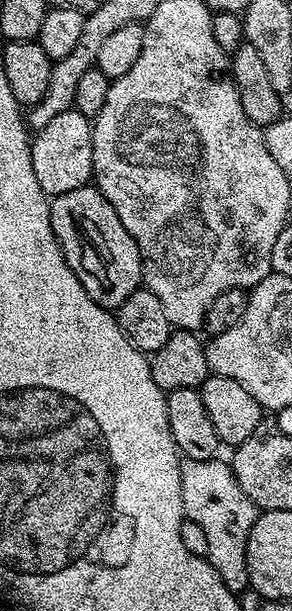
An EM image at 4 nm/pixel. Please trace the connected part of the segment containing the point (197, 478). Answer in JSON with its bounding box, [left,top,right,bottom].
[180,457,258,592]

